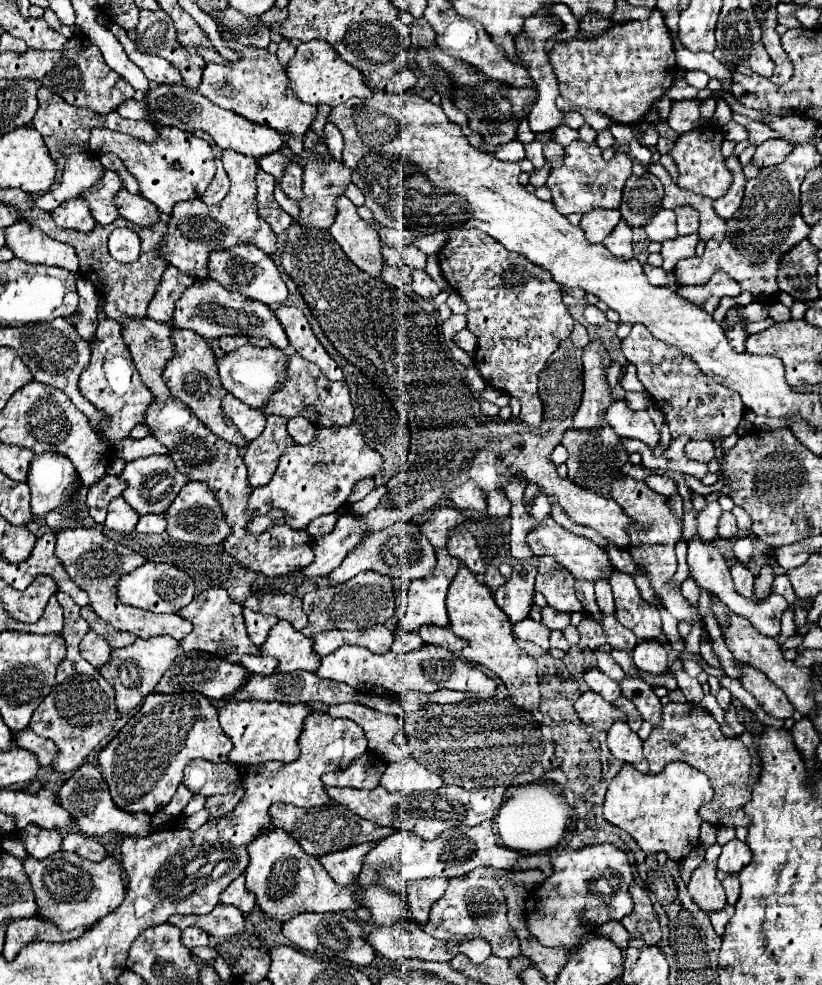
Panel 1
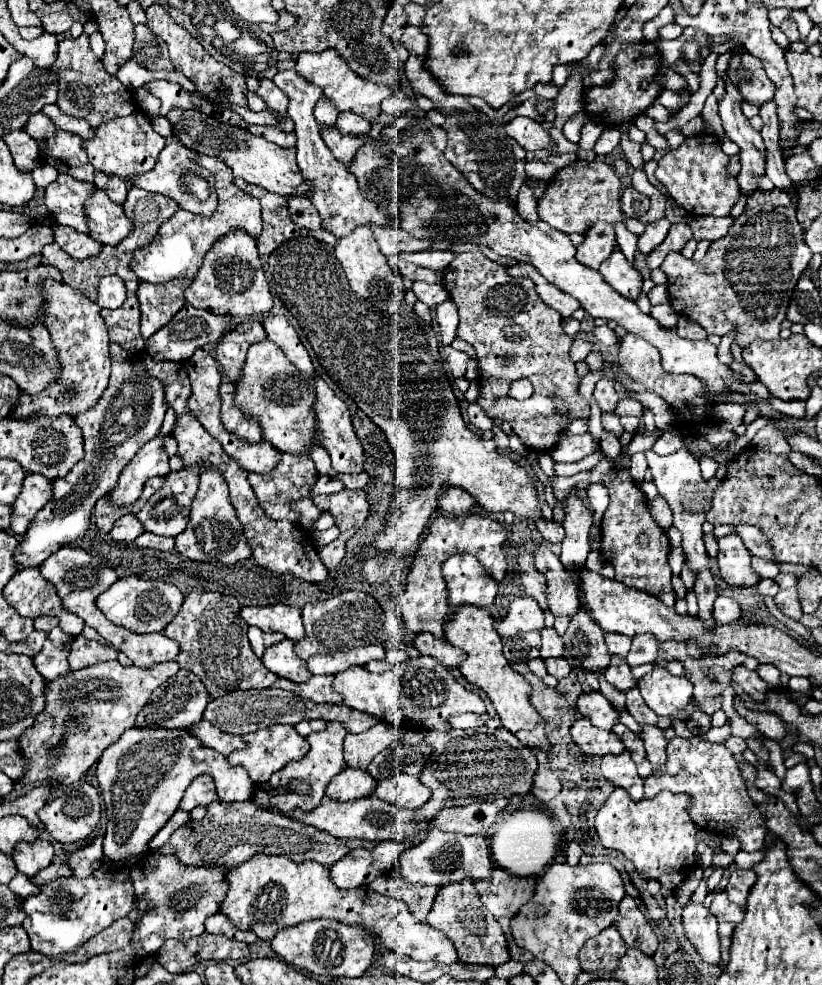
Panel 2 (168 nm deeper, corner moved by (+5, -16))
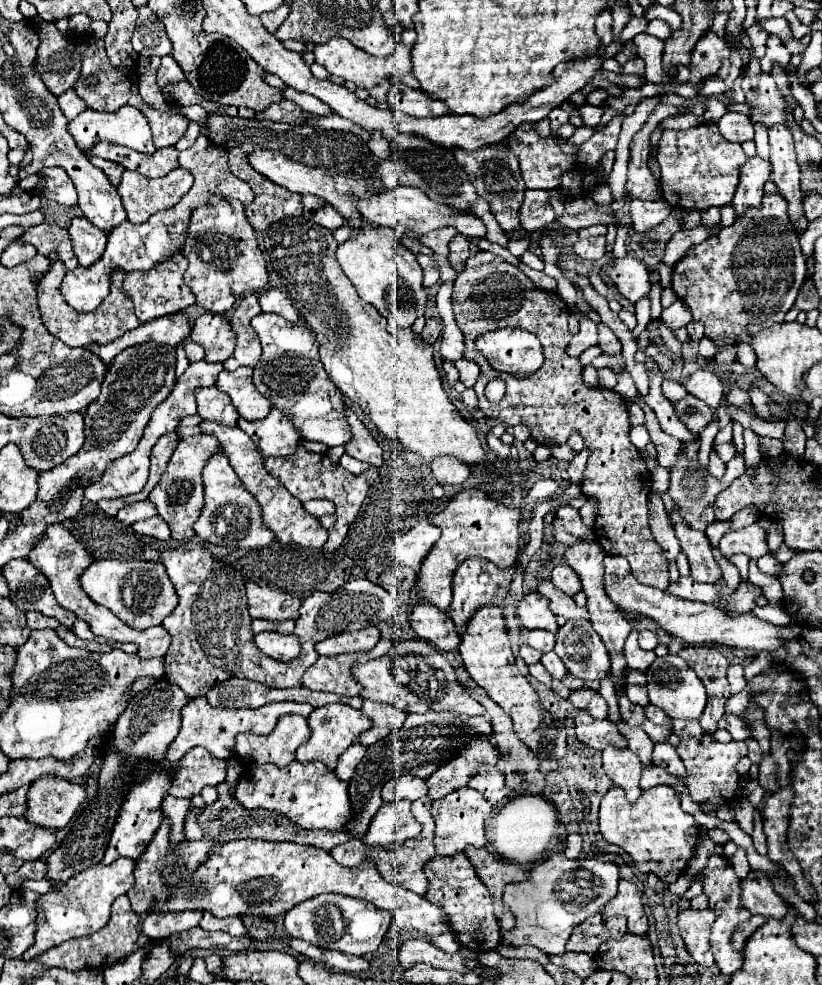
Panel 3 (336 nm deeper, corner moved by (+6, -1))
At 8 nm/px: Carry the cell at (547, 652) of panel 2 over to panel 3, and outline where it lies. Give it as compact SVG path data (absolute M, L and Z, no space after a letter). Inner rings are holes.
M533 629L529 633L529 639L527 643L533 647L533 649L539 649L541 653L547 653L555 647L555 633L551 631L545 631L545 629Z

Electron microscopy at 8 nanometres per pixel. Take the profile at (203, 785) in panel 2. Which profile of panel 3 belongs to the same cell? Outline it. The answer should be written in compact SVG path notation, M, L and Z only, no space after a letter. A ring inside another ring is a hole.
M193 747L181 761L169 793L173 797L199 795L205 785L217 785L225 781L225 761L211 757L205 749Z

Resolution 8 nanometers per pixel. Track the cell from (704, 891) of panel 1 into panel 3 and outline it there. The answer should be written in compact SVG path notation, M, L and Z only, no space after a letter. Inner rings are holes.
M683 909L679 913L679 929L685 941L685 947L689 949L693 961L705 967L711 967L715 963L709 943L713 921L715 921L713 909L701 909L701 911Z

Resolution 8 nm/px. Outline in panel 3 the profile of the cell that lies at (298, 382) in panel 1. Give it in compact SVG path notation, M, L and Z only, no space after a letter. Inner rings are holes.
M345 405L345 419L349 423L349 431L351 431L351 441L347 441L345 453L359 459L359 461L367 461L373 467L381 467L383 465L383 457L381 457L381 447L377 445L375 437L367 431L367 427L359 421L359 417L353 413L353 409L349 405Z

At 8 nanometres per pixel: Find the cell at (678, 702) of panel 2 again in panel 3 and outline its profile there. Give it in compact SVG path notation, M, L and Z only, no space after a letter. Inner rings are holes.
M665 655L653 661L653 665L645 671L645 677L649 679L647 683L647 693L649 701L657 707L661 707L671 719L697 719L703 709L705 709L705 687L701 679L695 675L695 671L681 659L673 655Z

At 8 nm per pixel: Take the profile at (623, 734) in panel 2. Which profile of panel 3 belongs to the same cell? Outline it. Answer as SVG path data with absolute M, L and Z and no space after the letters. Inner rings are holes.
M619 719L615 725L621 731L621 735L627 737L629 749L633 749L639 755L643 767L647 767L651 763L651 751L653 751L653 741L647 737L647 733L641 727L629 727L625 719Z

